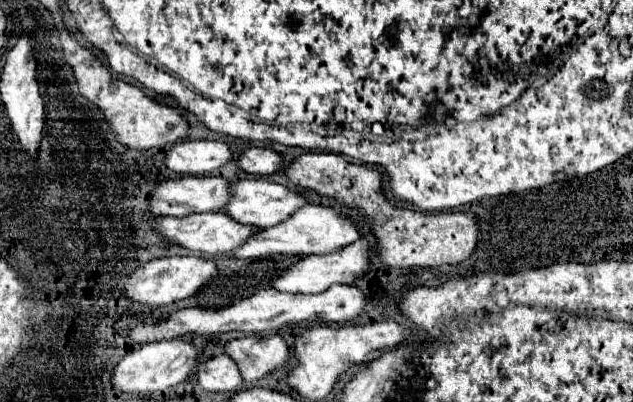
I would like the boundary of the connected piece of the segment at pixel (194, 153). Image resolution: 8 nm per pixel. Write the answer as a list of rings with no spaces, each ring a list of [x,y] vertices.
[[[181,141],[175,143],[167,153],[167,167],[183,175],[207,175],[227,161],[233,151],[223,141]]]

